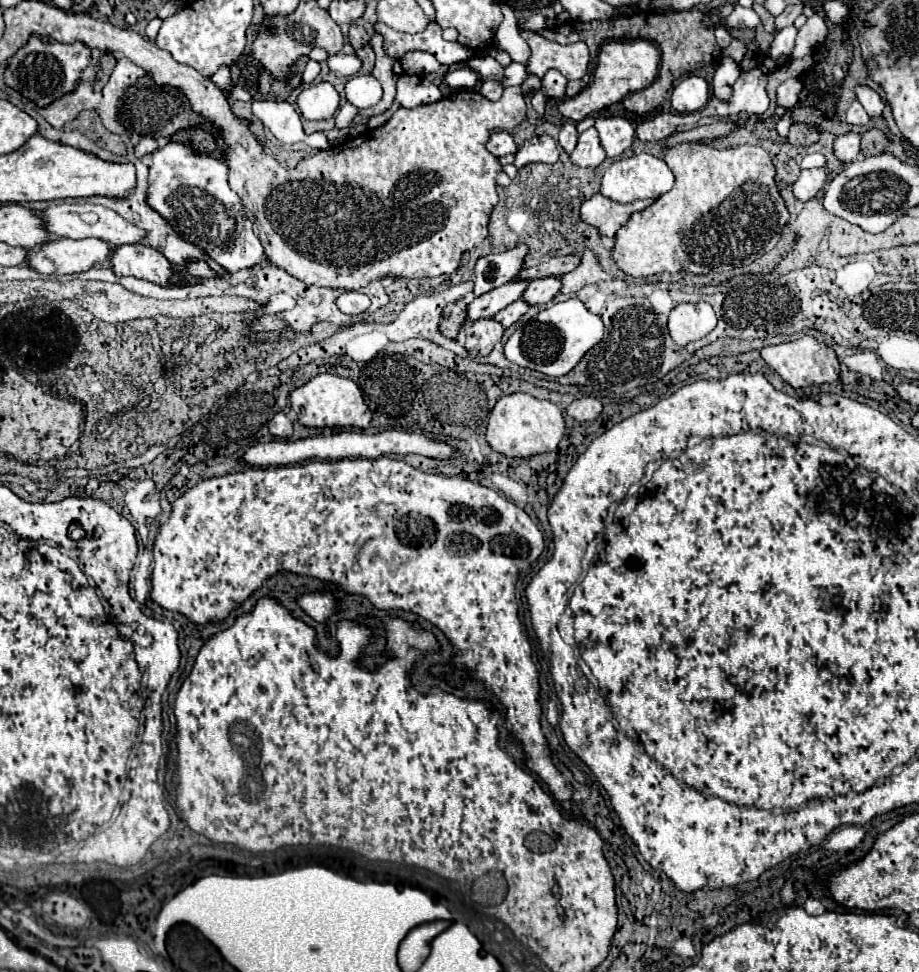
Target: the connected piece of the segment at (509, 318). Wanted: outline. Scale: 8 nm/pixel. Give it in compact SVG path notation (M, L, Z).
M515 300L513 304L509 304L505 310L501 310L499 314L495 314L493 318L497 320L497 322L501 322L505 328L509 328L511 324L515 324L525 312L529 310L529 304L525 304L525 300Z

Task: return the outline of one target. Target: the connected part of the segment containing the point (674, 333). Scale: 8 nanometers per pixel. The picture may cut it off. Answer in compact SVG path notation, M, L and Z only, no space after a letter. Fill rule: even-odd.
M709 302L679 304L669 314L669 334L679 346L707 336L715 326L717 316Z

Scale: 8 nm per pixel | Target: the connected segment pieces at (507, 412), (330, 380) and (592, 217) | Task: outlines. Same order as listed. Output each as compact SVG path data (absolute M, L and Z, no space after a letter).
M525 392L501 396L489 414L487 442L491 444L493 450L511 458L527 458L533 454L551 452L557 448L563 434L565 434L565 422L561 408L549 400L539 400Z
M317 374L307 384L291 392L291 408L295 410L299 422L309 428L333 428L333 426L355 426L369 428L371 410L363 402L359 386L351 378L341 378L335 374Z
M595 194L591 200L583 202L581 206L581 218L587 224L593 224L599 228L605 236L615 236L621 226L629 222L629 216L633 212L641 212L643 208L651 206L655 200L635 200L629 204L617 204L609 200L607 196Z

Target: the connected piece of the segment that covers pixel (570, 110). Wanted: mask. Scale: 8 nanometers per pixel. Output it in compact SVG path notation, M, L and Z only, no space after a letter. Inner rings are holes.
M643 38L609 40L601 46L599 52L599 76L595 74L591 86L581 90L575 98L559 100L559 112L573 122L579 122L589 114L601 112L603 108L621 102L627 94L647 88L657 78L659 62L661 62L661 52L651 40L643 40Z

